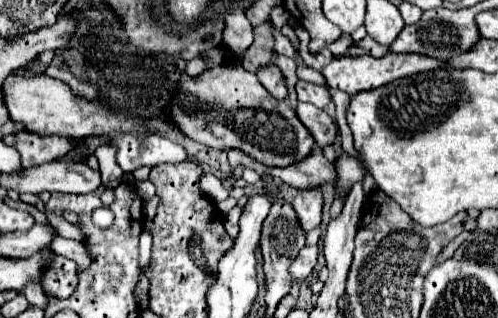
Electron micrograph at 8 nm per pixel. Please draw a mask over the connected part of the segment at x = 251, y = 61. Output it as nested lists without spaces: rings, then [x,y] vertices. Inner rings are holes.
[[[267,23],[257,25],[253,29],[253,33],[255,33],[255,41],[243,55],[243,67],[247,67],[247,71],[255,73],[257,67],[267,65],[271,61],[275,40],[271,35],[271,27]]]

